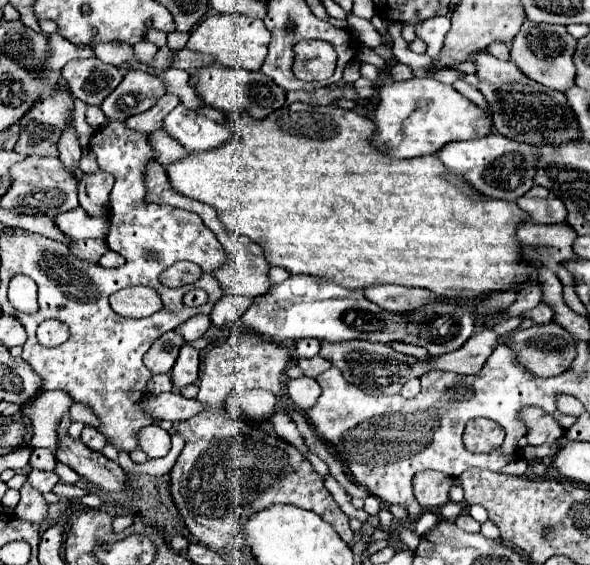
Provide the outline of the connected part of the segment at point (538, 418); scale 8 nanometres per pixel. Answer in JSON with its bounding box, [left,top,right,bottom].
[519,407,565,446]

